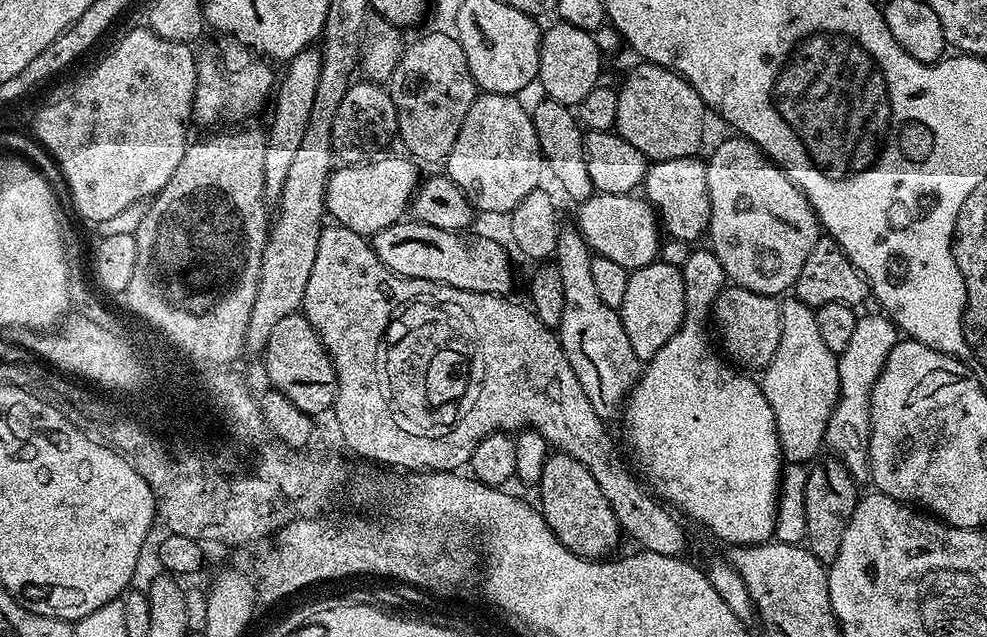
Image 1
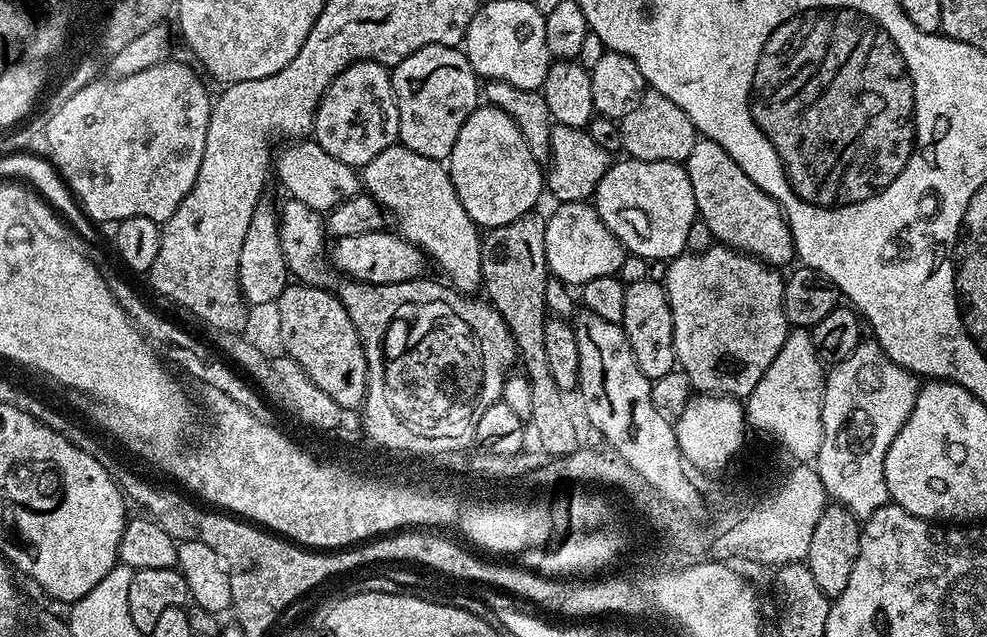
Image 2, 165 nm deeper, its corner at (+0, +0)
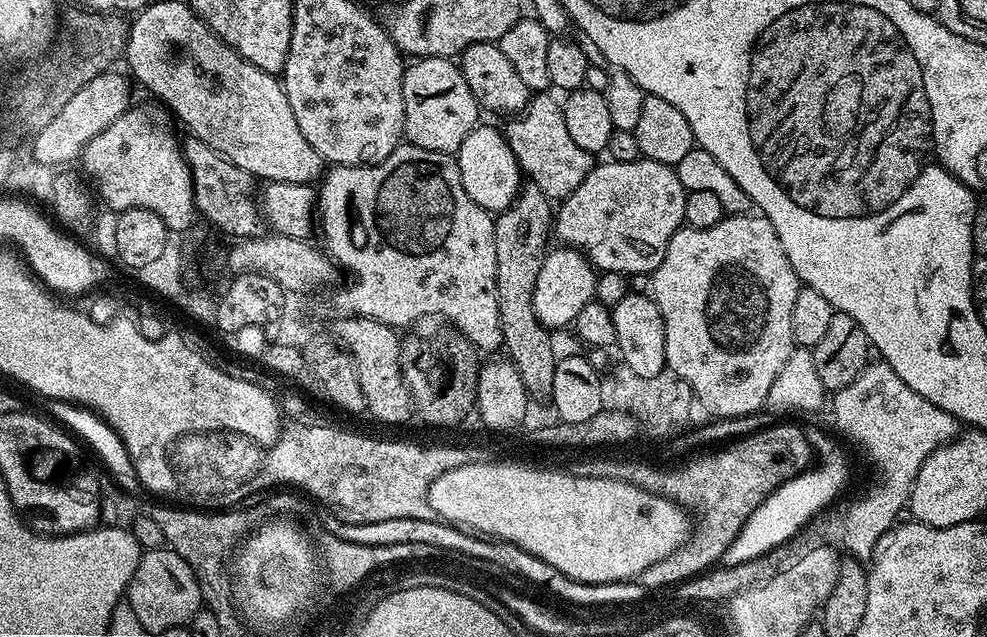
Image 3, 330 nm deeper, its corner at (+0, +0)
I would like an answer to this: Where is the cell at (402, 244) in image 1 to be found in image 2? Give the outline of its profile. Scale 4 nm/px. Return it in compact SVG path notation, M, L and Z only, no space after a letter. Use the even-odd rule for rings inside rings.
M395 231L367 232L366 234L350 234L341 236L331 245L330 260L337 273L343 274L349 280L362 280L366 284L401 284L407 280L419 280L425 275L426 257L423 250L414 246Z

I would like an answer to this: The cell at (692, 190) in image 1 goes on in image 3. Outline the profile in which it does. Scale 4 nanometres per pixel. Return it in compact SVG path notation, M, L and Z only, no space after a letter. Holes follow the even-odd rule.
M609 159L608 164L597 163L590 170L590 174L586 174L586 182L582 182L582 186L578 186L578 190L574 190L574 194L567 196L564 201L555 209L554 212L554 236L556 236L561 245L571 246L580 249L589 260L592 261L593 268L601 273L608 271L616 271L623 274L630 272L645 272L651 274L656 271L658 265L662 262L662 258L666 254L666 246L670 242L670 238L684 224L684 207L686 206L686 189L682 186L682 182L678 182L678 174L675 167L662 162L654 162L653 160L639 159L634 162L618 162Z

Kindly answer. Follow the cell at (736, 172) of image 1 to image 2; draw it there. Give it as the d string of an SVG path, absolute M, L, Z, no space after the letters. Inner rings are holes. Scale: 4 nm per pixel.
M697 139L694 150L690 150L688 155L686 167L690 186L694 189L697 217L706 222L713 241L738 252L746 252L773 266L794 260L796 247L783 208L770 198L770 194L746 178L742 166L738 166L738 162L734 162L734 158L718 146L718 142Z

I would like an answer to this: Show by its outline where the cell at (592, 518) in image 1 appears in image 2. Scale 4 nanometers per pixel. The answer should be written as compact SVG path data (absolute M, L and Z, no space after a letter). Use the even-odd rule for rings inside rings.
M529 214L510 222L506 226L498 226L491 229L482 240L482 266L480 275L482 277L482 288L492 307L502 314L506 326L512 336L516 339L516 350L519 363L524 363L523 371L528 377L530 384L531 399L533 402L533 414L530 421L530 428L536 431L536 440L544 447L544 456L548 458L570 455L572 451L581 447L580 432L576 429L576 420L568 409L565 393L550 378L550 362L546 358L546 322L550 318L546 306L546 282L550 278L548 263L546 262L546 246L544 245L545 217L537 214Z

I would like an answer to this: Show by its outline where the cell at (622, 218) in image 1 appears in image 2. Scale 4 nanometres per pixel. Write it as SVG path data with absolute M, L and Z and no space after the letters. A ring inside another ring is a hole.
M579 200L569 204L555 205L552 217L547 217L544 225L544 245L549 273L555 279L569 286L583 286L590 278L615 276L619 273L626 253L614 234L602 222L591 203Z

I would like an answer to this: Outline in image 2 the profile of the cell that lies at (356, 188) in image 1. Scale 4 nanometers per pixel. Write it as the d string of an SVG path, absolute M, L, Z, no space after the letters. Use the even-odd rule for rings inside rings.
M305 138L288 142L274 160L274 176L280 179L287 195L298 202L306 202L314 212L327 214L334 206L346 202L350 198L361 195L362 176L355 168L346 162L326 154L315 139ZM285 147L285 148L284 148Z

